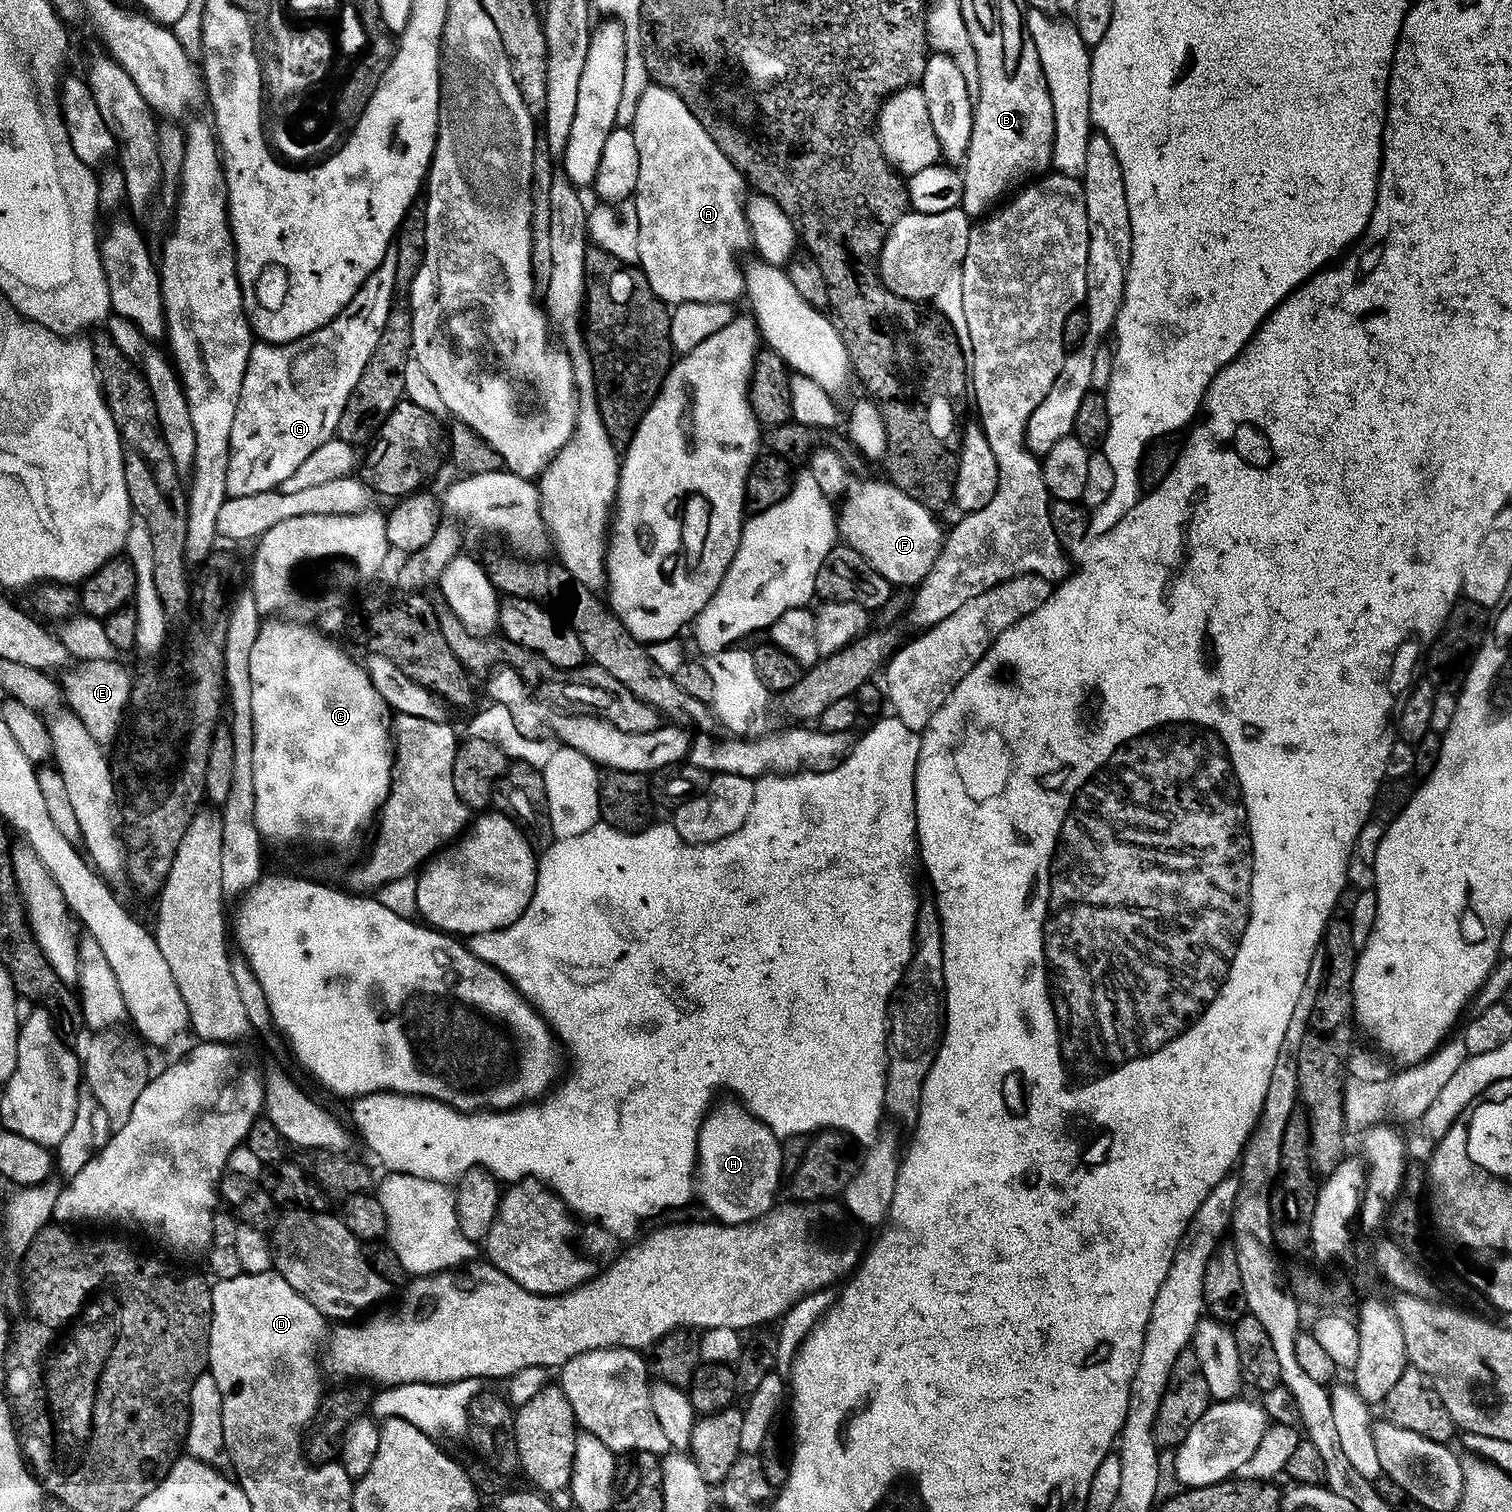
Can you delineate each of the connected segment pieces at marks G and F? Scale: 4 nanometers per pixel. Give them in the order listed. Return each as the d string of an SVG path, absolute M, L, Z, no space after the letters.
M392 250L385 254L384 260L368 275L366 282L360 284L354 298L350 298L340 315L334 317L329 324L322 325L300 340L291 340L288 344L253 343L248 351L248 364L244 368L242 390L236 407L236 421L232 427L226 470L226 493L229 497L279 489L280 484L290 479L314 450L336 436L338 418L342 418L342 410L346 410L346 402L354 386L358 386L358 378L362 378L364 367L387 326L388 315L394 309L392 295L398 291L395 256Z
M849 479L838 504L838 536L847 547L858 550L882 578L894 586L919 586L940 553L942 528L929 508L887 479Z

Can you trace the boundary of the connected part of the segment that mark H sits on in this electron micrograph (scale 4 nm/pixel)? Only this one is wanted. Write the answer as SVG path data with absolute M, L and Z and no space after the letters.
M717 1103L702 1122L696 1143L694 1188L698 1193L698 1200L716 1215L713 1217L719 1223L750 1224L767 1216L777 1203L776 1191L780 1188L780 1176L782 1177L784 1166L780 1153L782 1144L765 1124L755 1120L739 1103L731 1103Z

